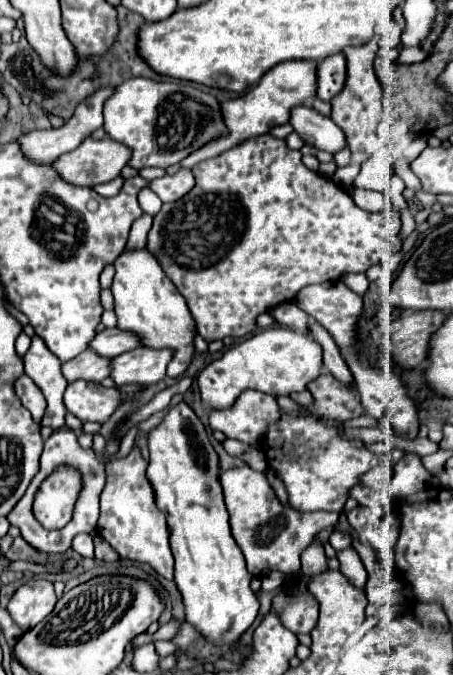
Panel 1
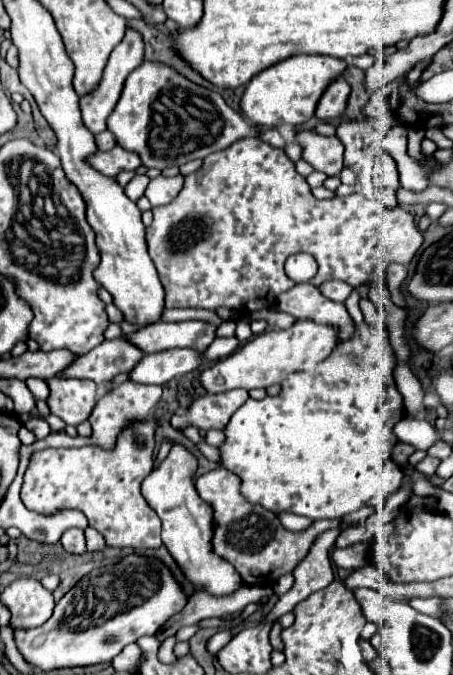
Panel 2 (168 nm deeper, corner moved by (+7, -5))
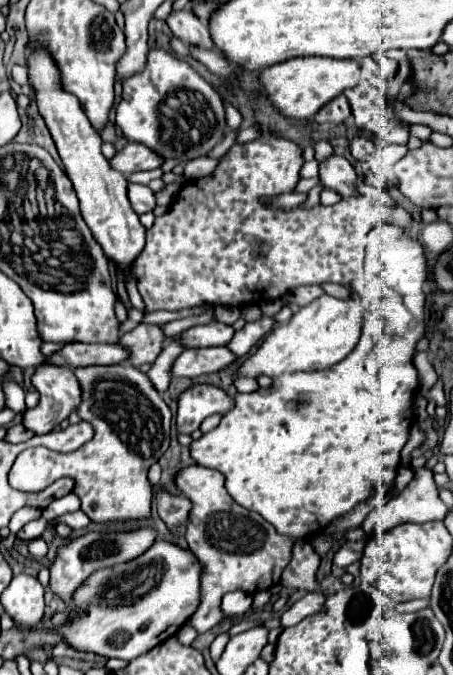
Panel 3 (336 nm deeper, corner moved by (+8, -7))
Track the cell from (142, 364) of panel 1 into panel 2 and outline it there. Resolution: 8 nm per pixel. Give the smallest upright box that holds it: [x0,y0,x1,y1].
[130,348,204,384]

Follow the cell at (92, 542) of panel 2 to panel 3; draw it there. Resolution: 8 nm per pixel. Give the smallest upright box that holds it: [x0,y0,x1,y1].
[55,510,91,530]

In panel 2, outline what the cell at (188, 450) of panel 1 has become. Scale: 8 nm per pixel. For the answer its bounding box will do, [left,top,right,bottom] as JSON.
[142,444,242,596]

